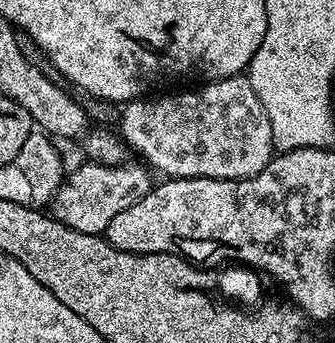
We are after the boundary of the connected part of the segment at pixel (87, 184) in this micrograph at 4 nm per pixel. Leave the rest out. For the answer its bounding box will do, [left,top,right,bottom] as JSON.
[50,163,154,234]

